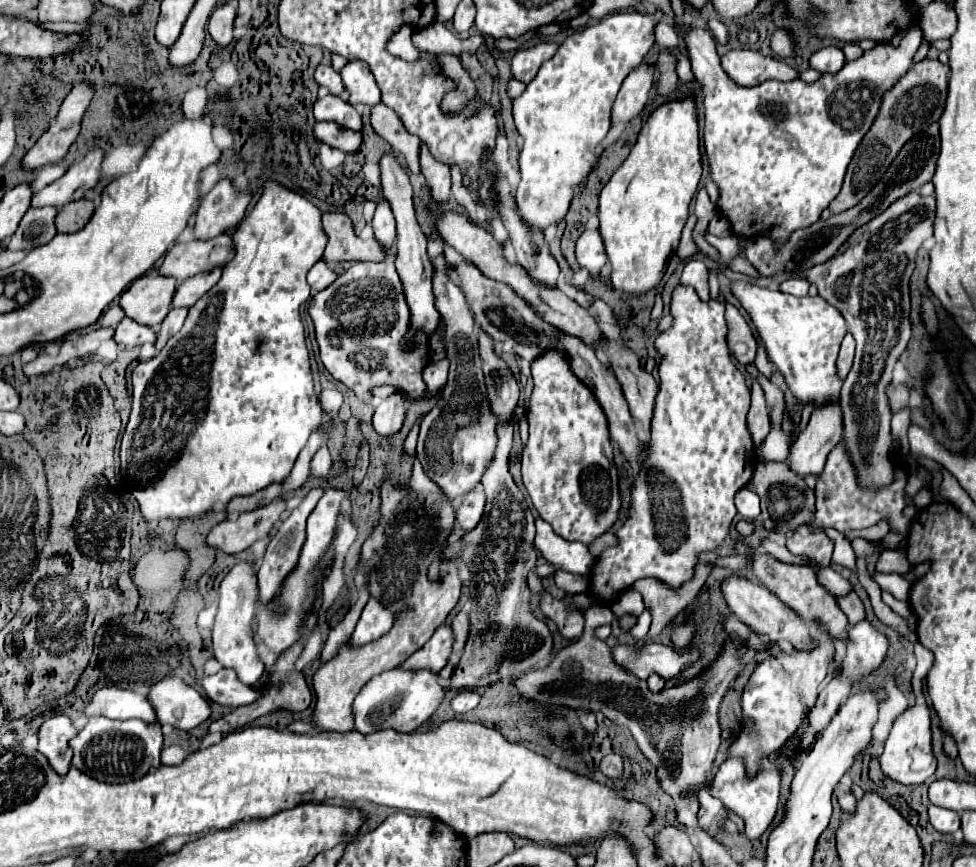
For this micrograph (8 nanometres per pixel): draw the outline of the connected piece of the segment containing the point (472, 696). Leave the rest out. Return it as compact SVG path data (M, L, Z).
M466 689L466 691L460 691L454 699L452 699L452 709L456 713L466 713L470 709L474 709L480 701L480 695L474 691L474 689Z

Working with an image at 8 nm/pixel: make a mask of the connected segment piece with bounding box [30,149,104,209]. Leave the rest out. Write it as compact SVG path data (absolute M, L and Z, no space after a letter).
M100 149L90 151L80 163L72 165L64 177L56 179L42 191L32 195L30 207L62 207L74 199L82 199L84 191L92 189L98 183L100 163L104 153Z

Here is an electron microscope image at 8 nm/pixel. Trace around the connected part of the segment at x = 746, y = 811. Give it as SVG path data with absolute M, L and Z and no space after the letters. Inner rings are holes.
M728 759L722 763L720 771L716 773L712 781L712 797L720 799L724 807L738 813L746 823L746 837L748 839L760 839L764 831L772 827L772 821L776 817L778 809L778 789L780 789L780 769L778 767L766 767L762 765L760 773L754 779L748 779L744 773L742 759Z

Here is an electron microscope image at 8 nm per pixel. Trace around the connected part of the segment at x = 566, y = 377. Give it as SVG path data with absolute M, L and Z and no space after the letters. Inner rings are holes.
M552 345L544 353L540 353L530 365L534 391L530 395L530 407L526 411L530 423L530 437L522 453L522 481L536 511L544 521L552 525L554 533L566 541L580 541L588 547L594 539L608 533L618 521L622 497L606 415L602 413L602 407L598 405L594 393L590 393L590 389L582 385L578 377L574 377L572 369L568 367L570 363L566 355L566 349Z

